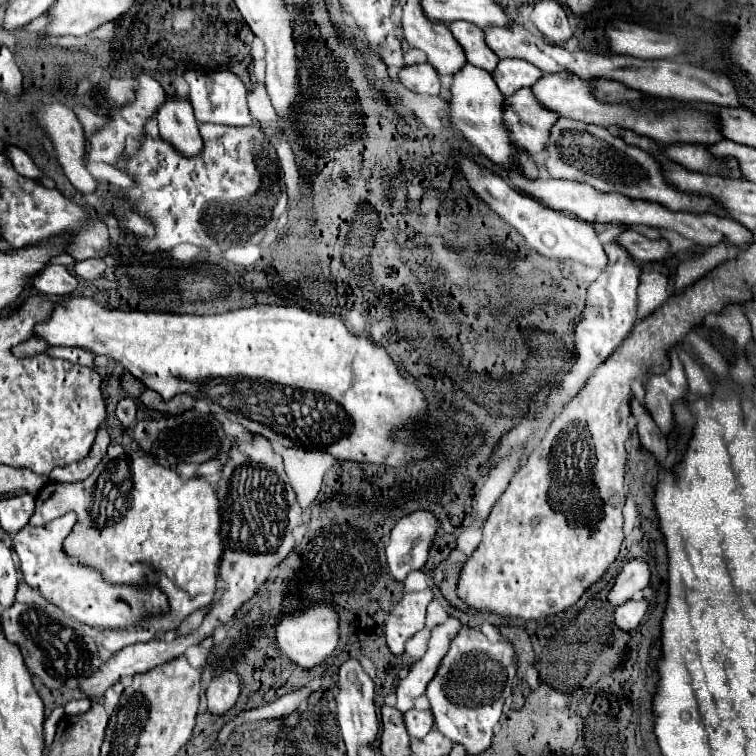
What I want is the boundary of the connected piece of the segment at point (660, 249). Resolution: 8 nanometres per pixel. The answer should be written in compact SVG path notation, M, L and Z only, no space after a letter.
M625 229L613 241L619 243L635 261L647 263L647 261L663 261L669 257L669 243L665 239L651 241L633 229Z

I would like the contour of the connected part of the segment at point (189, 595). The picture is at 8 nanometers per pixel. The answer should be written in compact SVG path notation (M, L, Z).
M111 443L107 455L97 465L97 469L83 481L77 483L57 483L49 481L43 491L35 497L35 513L29 519L29 525L45 525L47 521L57 519L59 515L75 511L77 525L65 541L65 551L81 563L87 563L103 573L109 583L157 583L169 597L171 613L163 619L151 619L147 627L135 627L135 631L105 631L103 647L109 651L119 651L127 645L139 641L151 641L155 631L177 629L179 621L193 613L199 607L207 607L217 591L219 579L219 561L223 557L223 537L221 537L221 505L217 497L217 487L213 487L203 477L181 479L175 469L165 469L151 455L139 455L127 445Z

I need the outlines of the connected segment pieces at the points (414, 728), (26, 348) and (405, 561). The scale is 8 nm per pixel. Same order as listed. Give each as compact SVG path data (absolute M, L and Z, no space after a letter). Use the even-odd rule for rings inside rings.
M411 709L403 715L403 719L405 719L405 727L407 727L409 735L417 737L417 739L423 739L429 733L429 729L433 727L433 715L429 709L425 709L425 711Z
M31 337L29 341L25 341L19 347L15 347L15 355L27 357L27 355L33 355L33 353L43 353L49 348L49 343L43 337Z
M415 511L397 521L387 545L387 563L395 581L403 581L409 571L425 565L437 529L439 519L431 511Z

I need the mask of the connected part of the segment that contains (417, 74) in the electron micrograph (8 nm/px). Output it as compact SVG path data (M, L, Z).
M429 63L423 65L409 65L399 71L399 81L417 95L439 95L441 93L441 81L435 67Z

